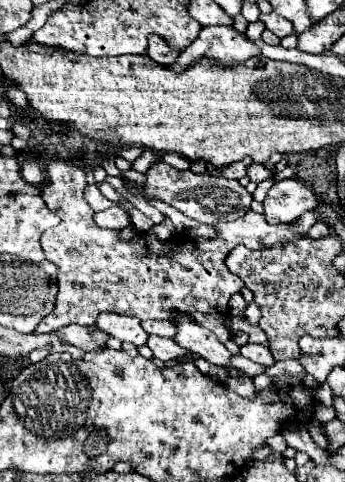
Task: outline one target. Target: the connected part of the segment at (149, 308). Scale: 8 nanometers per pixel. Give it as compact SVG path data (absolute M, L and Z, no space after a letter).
M51 161L47 165L47 183L41 187L41 195L47 207L61 217L61 223L45 231L41 247L45 257L59 269L59 293L55 309L37 327L41 333L57 331L71 323L95 325L97 315L103 311L139 319L175 319L175 313L179 313L189 315L197 325L213 331L221 343L227 343L231 337L227 301L243 289L243 281L235 273L229 273L225 265L229 251L237 245L261 245L261 249L269 249L277 243L285 245L307 237L307 233L293 231L295 221L269 225L265 215L249 209L249 213L235 221L213 223L217 231L213 241L193 239L185 233L173 235L167 241L161 241L153 233L137 233L133 239L121 239L119 231L97 227L93 221L95 211L83 199L85 185L87 177L83 169L65 161Z

